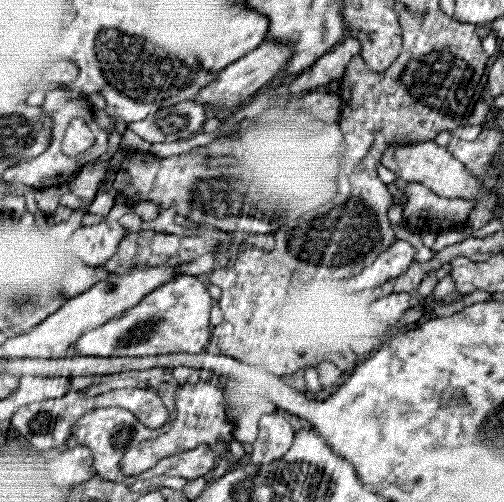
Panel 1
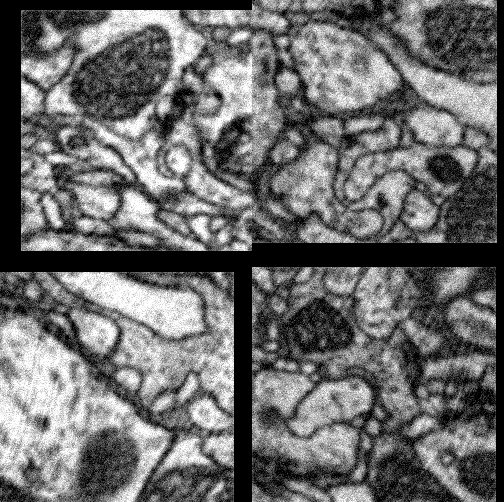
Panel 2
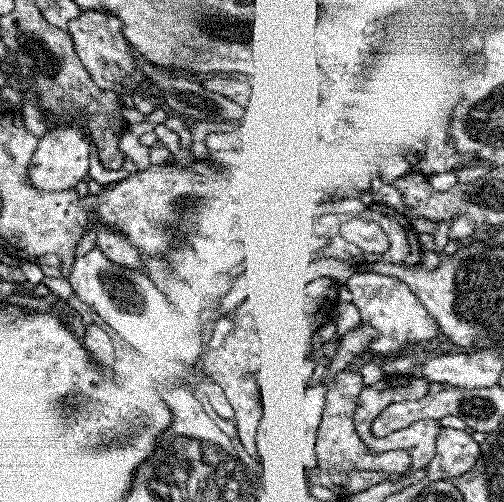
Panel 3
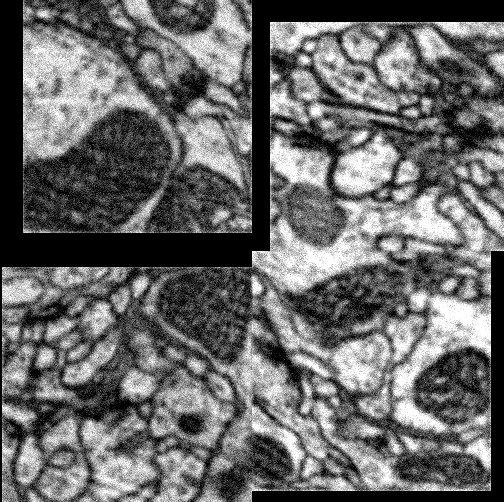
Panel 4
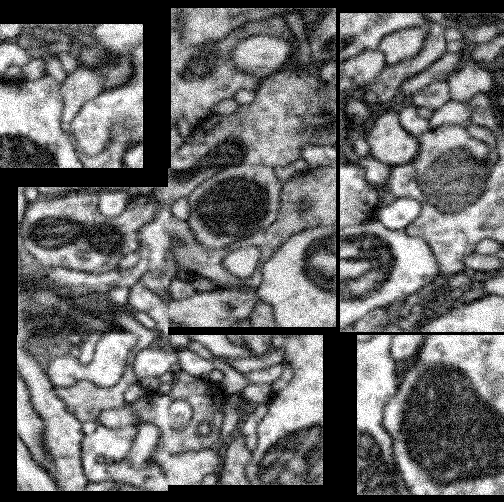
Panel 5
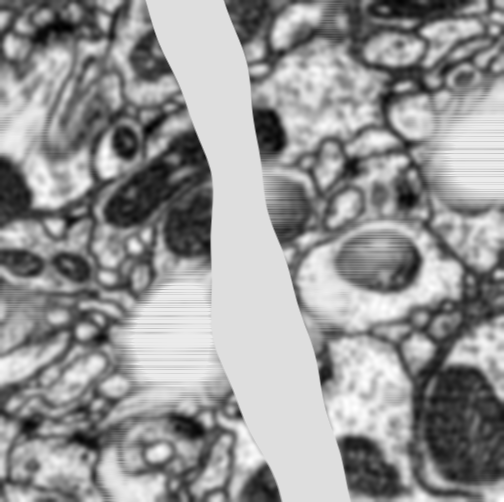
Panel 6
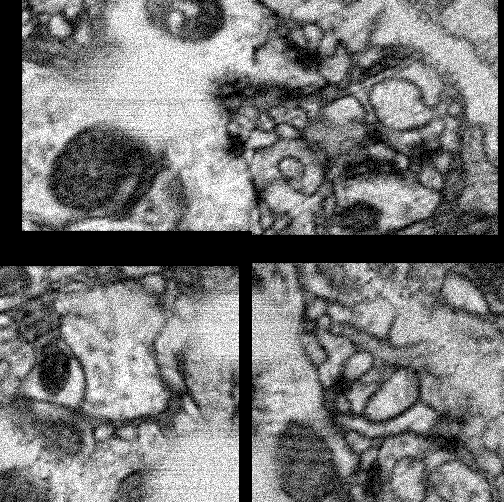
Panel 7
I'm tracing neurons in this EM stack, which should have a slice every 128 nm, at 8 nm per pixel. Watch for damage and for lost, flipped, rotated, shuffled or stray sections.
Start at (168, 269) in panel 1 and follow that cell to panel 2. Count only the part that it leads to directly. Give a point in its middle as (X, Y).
(489, 107)

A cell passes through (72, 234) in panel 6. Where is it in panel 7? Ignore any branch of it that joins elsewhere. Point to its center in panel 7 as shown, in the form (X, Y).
(121, 485)

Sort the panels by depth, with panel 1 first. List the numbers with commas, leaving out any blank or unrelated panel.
1, 2, 3, 4, 5, 6, 7

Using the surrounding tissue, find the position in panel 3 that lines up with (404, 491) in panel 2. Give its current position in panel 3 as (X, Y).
(117, 247)

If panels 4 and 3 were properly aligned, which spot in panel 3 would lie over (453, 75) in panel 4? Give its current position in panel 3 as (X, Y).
(157, 89)

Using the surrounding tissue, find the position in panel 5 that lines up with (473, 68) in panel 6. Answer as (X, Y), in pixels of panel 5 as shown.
(432, 87)

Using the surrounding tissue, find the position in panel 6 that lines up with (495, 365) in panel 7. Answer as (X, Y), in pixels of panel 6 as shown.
(273, 104)

